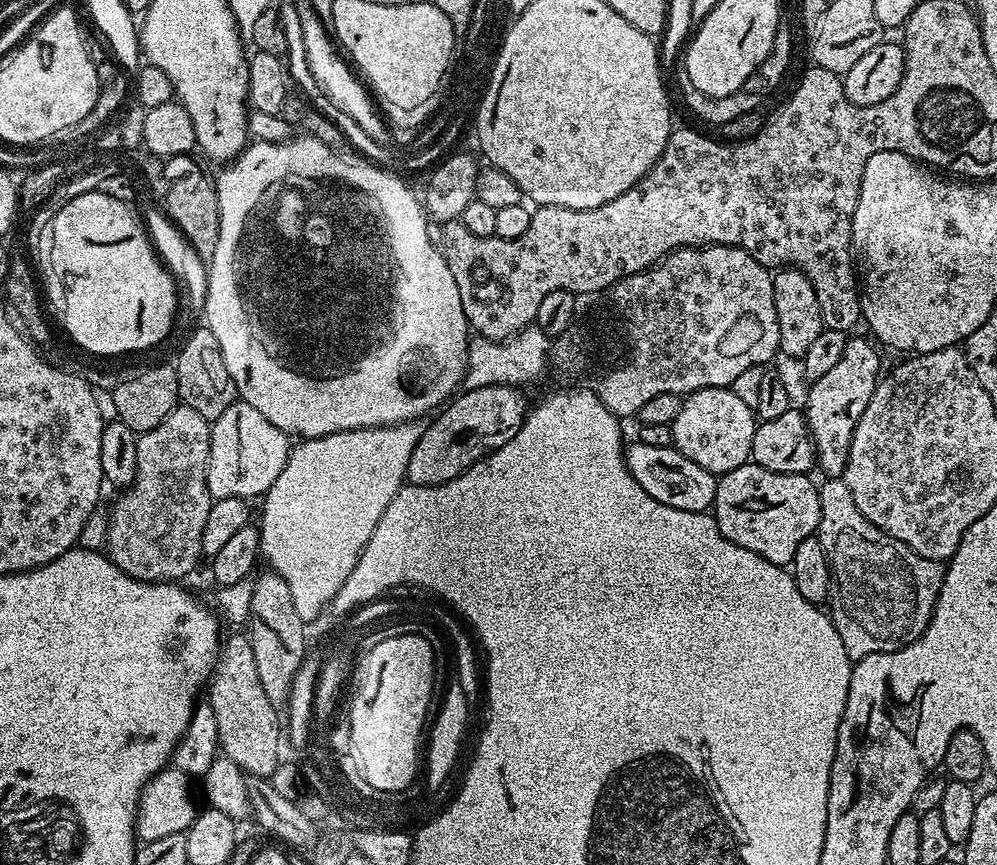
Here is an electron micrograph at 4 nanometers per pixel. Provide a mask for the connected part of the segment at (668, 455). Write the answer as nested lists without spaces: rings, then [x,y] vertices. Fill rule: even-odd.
[[[633,442],[627,445],[626,459],[634,482],[638,482],[650,498],[666,506],[674,506],[674,510],[691,512],[708,512],[715,505],[717,477],[698,466],[698,462],[690,462],[690,458],[683,456],[676,447],[663,448]]]

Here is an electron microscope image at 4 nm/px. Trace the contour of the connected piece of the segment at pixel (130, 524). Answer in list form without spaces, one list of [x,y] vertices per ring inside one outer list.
[[[177,406],[154,430],[139,433],[136,480],[119,493],[120,498],[108,512],[105,539],[108,558],[128,576],[152,583],[178,582],[195,568],[202,554],[202,531],[214,503],[207,489],[211,432],[211,423],[198,410]]]

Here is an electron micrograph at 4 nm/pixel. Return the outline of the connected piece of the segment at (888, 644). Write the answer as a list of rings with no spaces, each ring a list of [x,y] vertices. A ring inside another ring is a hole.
[[[828,478],[825,481],[825,484],[821,483],[819,485],[820,526],[818,529],[818,539],[822,542],[822,546],[828,555],[828,569],[832,575],[832,591],[830,593],[830,605],[832,604],[832,608],[830,607],[830,615],[834,626],[838,630],[838,638],[842,638],[842,646],[846,646],[846,654],[853,658],[859,658],[868,655],[869,652],[893,652],[899,648],[904,648],[907,644],[912,644],[923,636],[924,631],[928,628],[928,624],[932,621],[932,612],[936,609],[936,599],[940,593],[940,583],[944,581],[944,568],[941,561],[922,558],[922,554],[910,550],[910,546],[898,542],[898,538],[878,530],[869,520],[864,519],[863,514],[854,506],[854,498],[842,478]]]

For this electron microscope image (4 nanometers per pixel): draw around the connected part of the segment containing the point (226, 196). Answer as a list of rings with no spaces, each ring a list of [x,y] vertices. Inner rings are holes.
[[[300,134],[290,140],[283,140],[275,144],[265,140],[257,140],[249,143],[244,151],[231,161],[220,172],[220,176],[215,177],[216,193],[218,194],[218,214],[220,215],[220,225],[218,226],[218,246],[214,246],[214,258],[207,261],[208,269],[208,289],[202,315],[203,323],[218,338],[218,346],[222,350],[222,358],[226,362],[226,370],[230,370],[230,378],[234,378],[236,395],[241,401],[249,403],[267,418],[269,422],[274,422],[278,430],[288,433],[292,438],[311,438],[314,436],[325,436],[334,434],[342,430],[358,430],[359,428],[380,428],[383,424],[402,424],[405,422],[416,422],[429,412],[435,413],[461,387],[464,379],[466,367],[466,353],[470,343],[470,329],[468,319],[462,310],[462,298],[458,298],[458,282],[454,282],[454,274],[450,274],[450,266],[444,261],[443,251],[435,244],[430,242],[430,237],[426,234],[429,217],[422,207],[421,201],[403,184],[401,177],[391,170],[385,170],[371,162],[363,159],[347,160],[345,156],[334,154],[328,145],[319,141],[318,138],[310,135]],[[328,280],[340,280],[340,412],[328,412]]]

